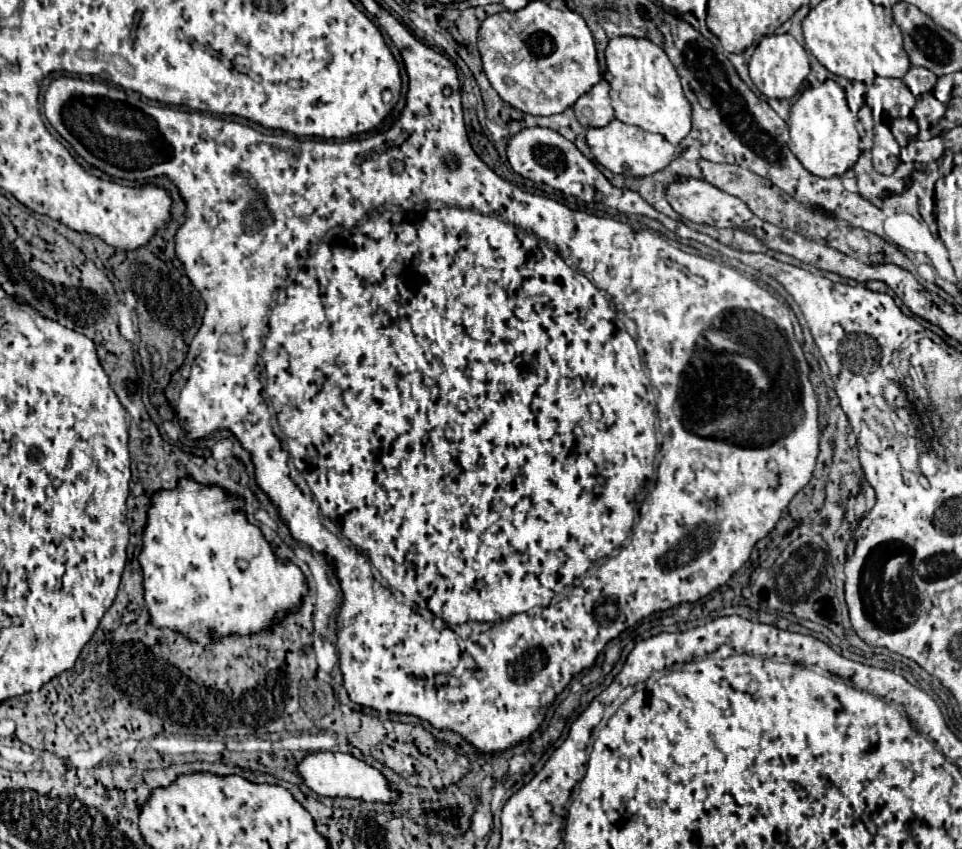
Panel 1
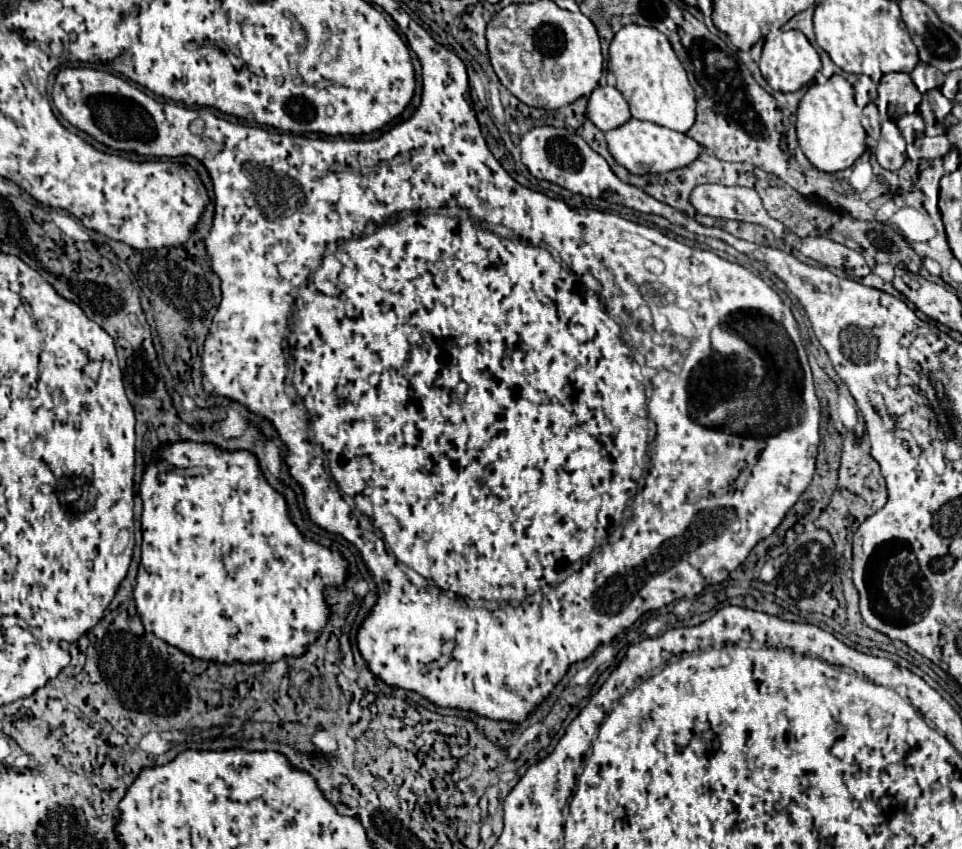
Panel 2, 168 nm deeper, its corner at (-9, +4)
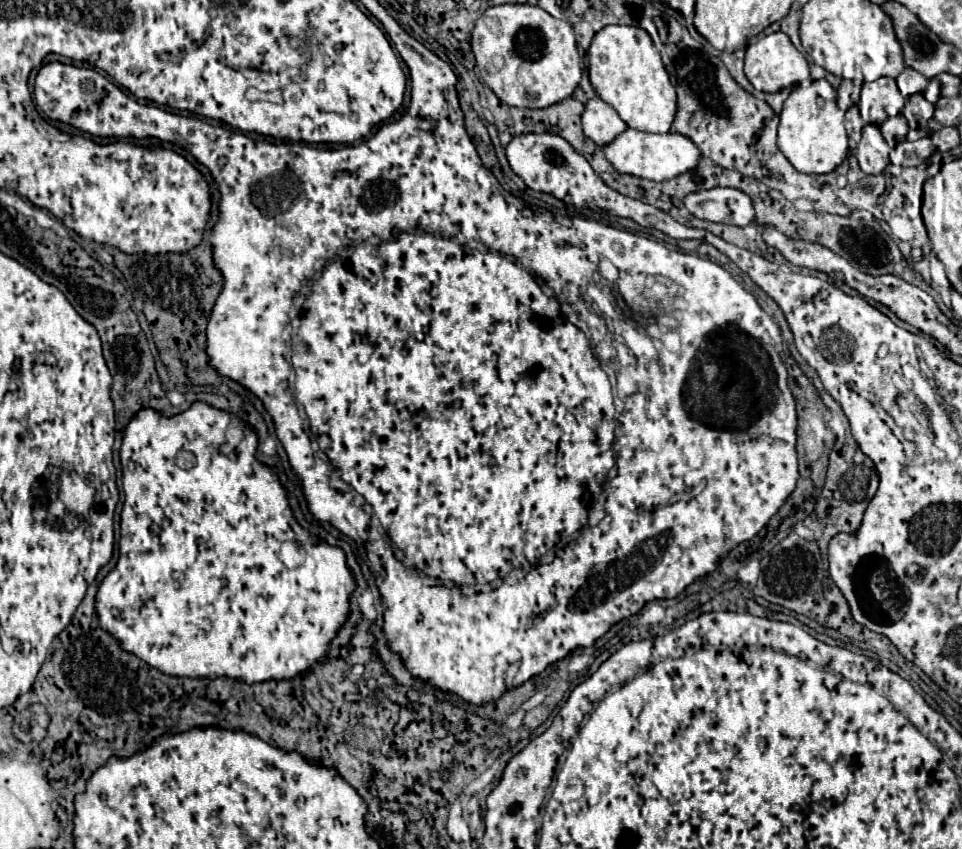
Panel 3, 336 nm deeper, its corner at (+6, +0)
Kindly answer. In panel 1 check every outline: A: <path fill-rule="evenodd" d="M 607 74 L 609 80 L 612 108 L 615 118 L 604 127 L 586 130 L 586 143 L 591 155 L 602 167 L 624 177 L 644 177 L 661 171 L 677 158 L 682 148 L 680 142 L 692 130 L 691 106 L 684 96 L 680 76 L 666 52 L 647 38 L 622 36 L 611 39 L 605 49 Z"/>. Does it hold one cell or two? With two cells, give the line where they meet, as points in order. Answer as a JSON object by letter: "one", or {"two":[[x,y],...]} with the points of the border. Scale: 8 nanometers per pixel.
{"A":{"two":[[614,118],[627,124],[634,124],[650,132],[661,134],[669,142],[679,146]]}}

